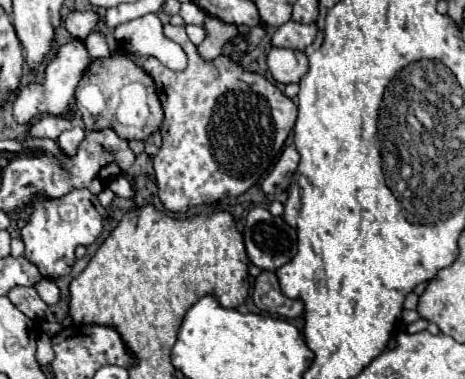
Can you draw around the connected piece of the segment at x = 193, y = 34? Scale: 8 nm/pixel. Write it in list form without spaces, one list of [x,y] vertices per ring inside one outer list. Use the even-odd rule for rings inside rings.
[[[186,25],[186,35],[194,45],[200,45],[206,37],[206,31],[204,31],[204,27],[198,27],[198,25]]]

